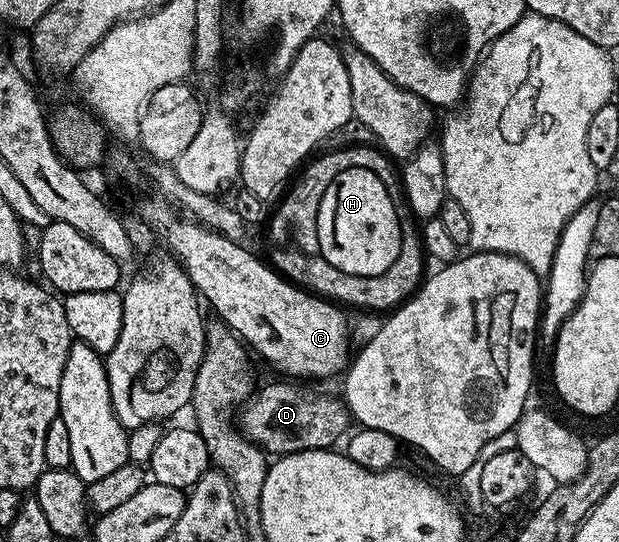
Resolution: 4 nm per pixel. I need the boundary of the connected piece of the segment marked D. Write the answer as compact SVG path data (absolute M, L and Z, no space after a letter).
M293 380L273 382L256 391L248 402L240 407L241 422L239 429L249 441L261 447L269 456L294 454L300 450L327 450L336 447L337 441L344 439L351 430L351 415L340 397L332 398L329 394L316 394L313 390L304 390L301 385Z

